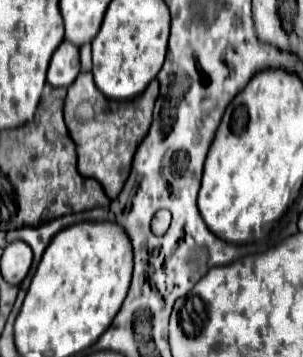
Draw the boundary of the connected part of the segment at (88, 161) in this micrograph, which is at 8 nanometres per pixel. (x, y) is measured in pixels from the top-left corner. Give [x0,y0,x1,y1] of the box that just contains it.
[64,72,156,200]

